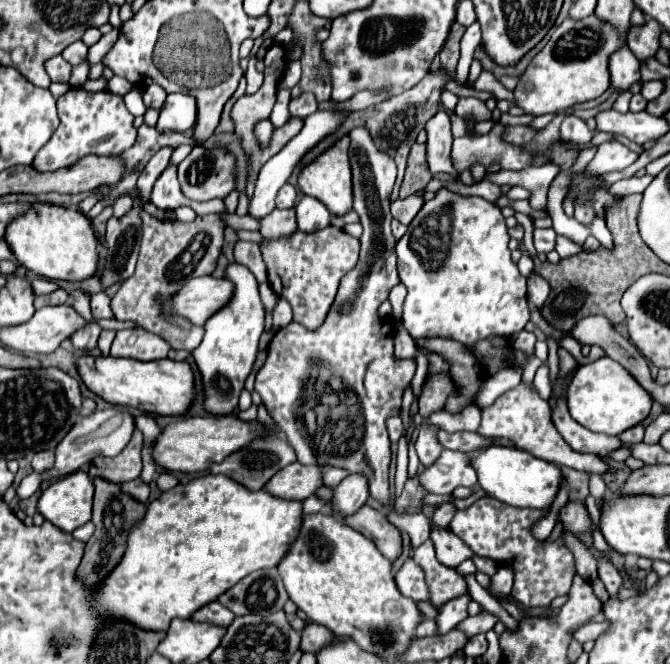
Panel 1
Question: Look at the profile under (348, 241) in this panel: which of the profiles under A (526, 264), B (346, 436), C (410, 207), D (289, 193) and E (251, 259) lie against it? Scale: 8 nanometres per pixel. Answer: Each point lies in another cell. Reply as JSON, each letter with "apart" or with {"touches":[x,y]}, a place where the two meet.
{"A":"apart","B":{"touches":[335,294]},"C":"apart","D":"apart","E":{"touches":[264,262]}}

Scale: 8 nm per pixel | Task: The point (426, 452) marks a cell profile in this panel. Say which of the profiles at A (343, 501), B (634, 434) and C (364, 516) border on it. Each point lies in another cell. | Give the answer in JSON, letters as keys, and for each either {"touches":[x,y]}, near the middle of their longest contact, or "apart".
{"A":"apart","B":"apart","C":"apart"}

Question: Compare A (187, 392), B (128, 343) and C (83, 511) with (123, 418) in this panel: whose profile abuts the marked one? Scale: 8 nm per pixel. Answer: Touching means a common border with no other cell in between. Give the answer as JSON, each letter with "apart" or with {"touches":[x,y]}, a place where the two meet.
{"A":{"touches":[121,407]},"B":"apart","C":{"touches":[67,474]}}

